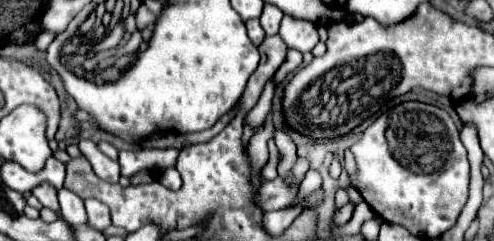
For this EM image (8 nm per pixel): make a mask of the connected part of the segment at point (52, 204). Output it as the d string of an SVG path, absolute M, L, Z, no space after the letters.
M43 183L43 185L35 187L31 193L41 201L41 205L43 205L43 207L53 209L55 213L59 211L59 203L57 203L57 189L55 189L55 187L51 187L49 183Z

